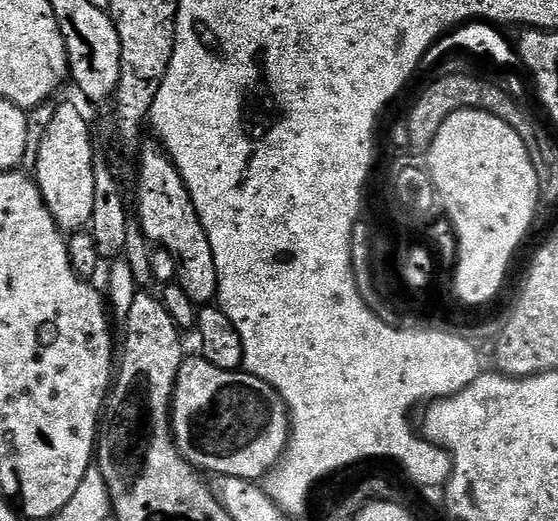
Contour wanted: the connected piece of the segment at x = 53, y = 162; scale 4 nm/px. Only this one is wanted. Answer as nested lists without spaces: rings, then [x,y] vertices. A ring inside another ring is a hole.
[[[66,102],[54,110],[42,139],[36,142],[38,159],[32,171],[38,184],[39,192],[44,196],[44,204],[48,212],[56,220],[56,224],[64,232],[82,232],[92,220],[92,204],[94,202],[94,138],[90,135],[90,122],[82,115],[82,110],[72,103]]]

